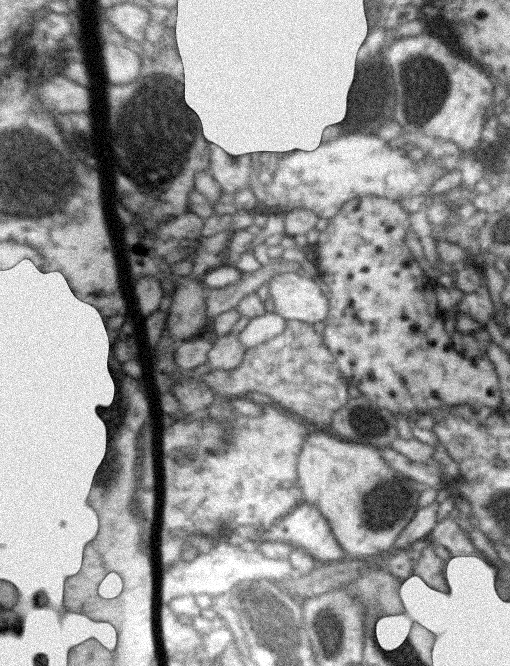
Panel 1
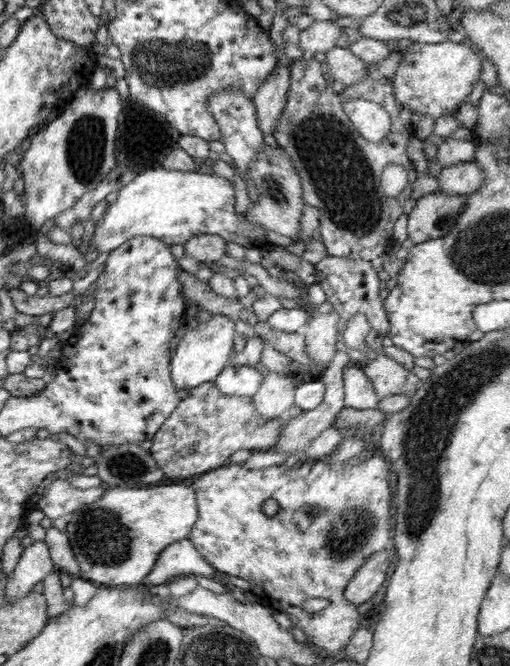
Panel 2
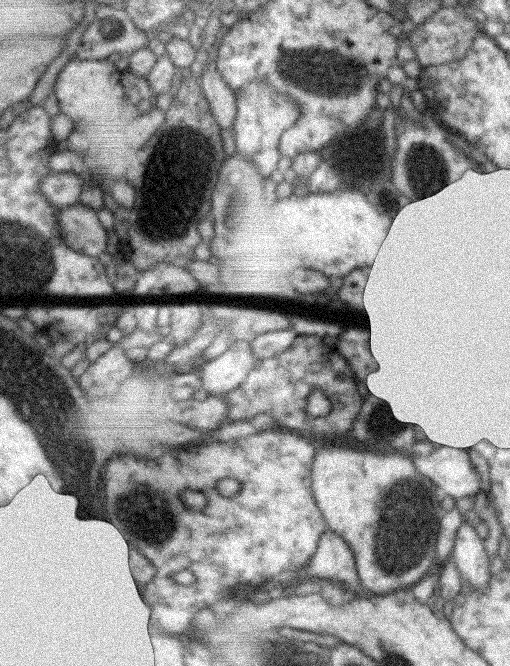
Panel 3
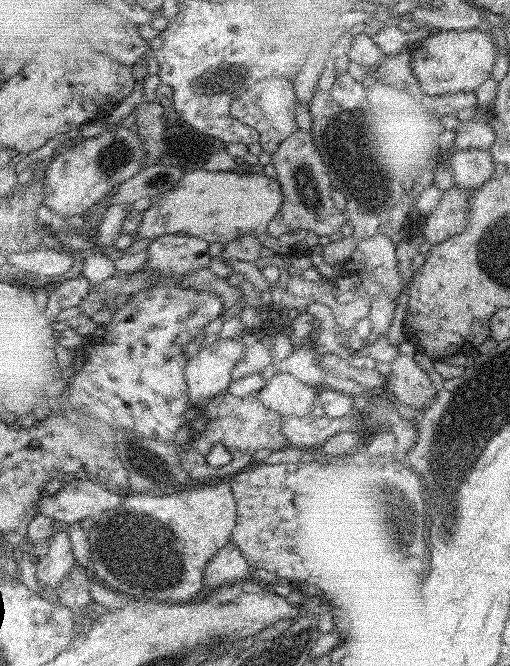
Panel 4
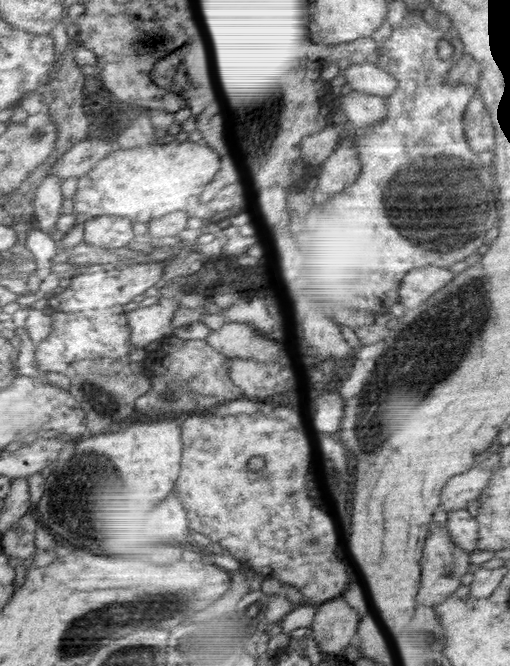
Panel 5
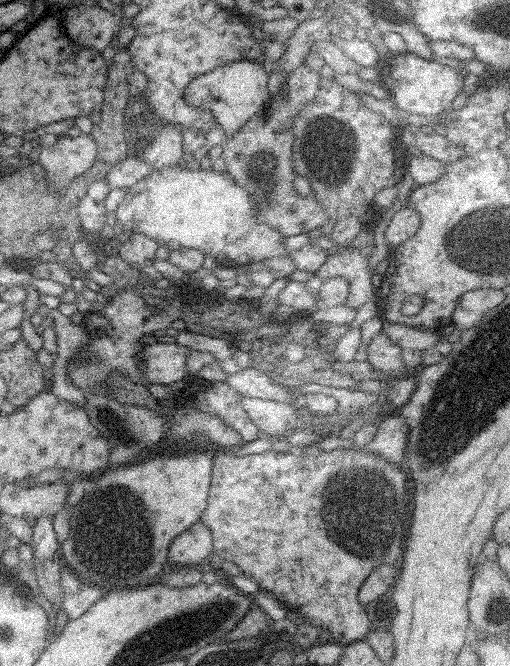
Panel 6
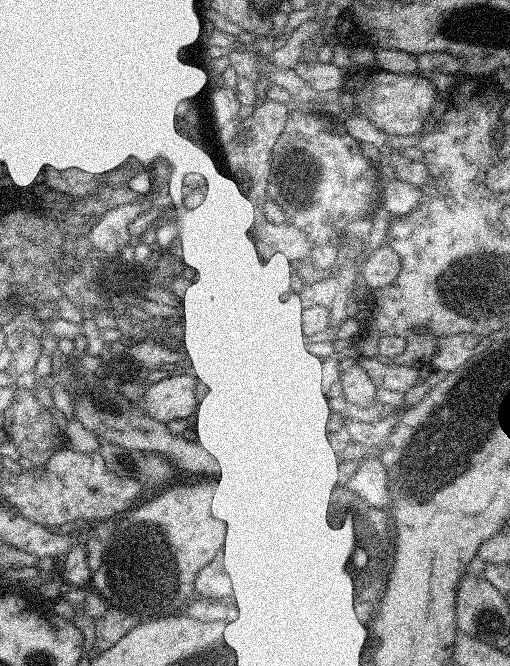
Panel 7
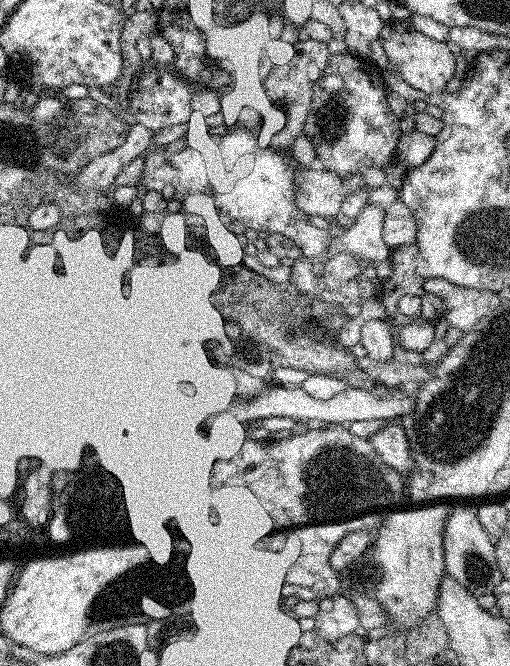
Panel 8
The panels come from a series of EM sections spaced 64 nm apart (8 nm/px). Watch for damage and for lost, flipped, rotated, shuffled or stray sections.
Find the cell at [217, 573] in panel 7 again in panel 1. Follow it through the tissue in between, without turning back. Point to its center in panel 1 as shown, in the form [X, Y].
[304, 528]

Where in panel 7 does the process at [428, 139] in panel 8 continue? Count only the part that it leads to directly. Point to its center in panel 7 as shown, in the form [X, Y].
[399, 198]

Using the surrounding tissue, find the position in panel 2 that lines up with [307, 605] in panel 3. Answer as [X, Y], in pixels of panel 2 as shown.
[205, 595]

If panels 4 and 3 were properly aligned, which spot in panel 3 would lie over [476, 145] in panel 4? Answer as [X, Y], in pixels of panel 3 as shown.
[68, 168]

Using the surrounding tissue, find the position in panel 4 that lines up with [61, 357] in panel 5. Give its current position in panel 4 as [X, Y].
[102, 396]

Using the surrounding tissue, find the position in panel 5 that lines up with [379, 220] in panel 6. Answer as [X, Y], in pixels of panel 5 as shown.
[305, 174]

